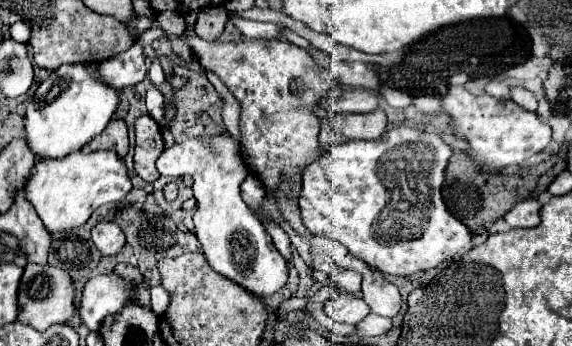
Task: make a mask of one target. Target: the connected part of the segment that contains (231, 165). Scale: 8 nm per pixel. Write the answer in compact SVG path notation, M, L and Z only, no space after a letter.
M201 136L195 140L185 140L163 150L163 154L157 158L157 170L161 176L169 178L181 178L185 174L193 178L197 198L197 212L193 216L195 236L209 266L217 274L233 280L259 300L273 296L287 284L287 262L275 250L275 244L261 220L239 196L239 186L249 172L239 158L237 140L231 136Z

